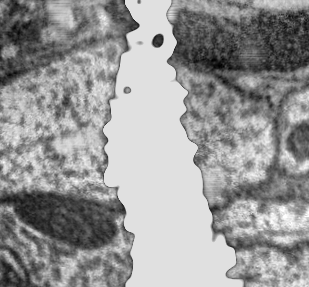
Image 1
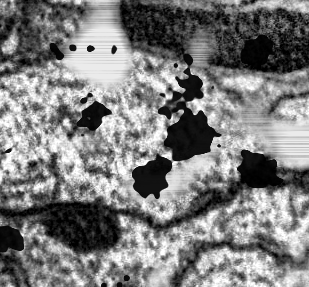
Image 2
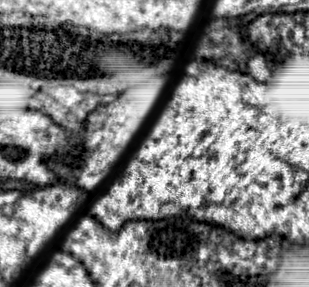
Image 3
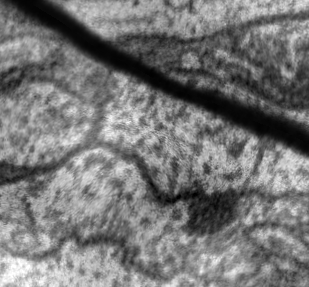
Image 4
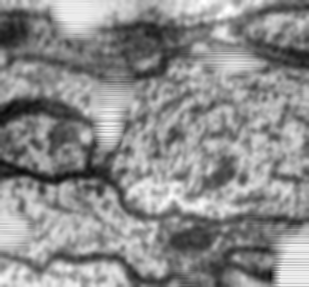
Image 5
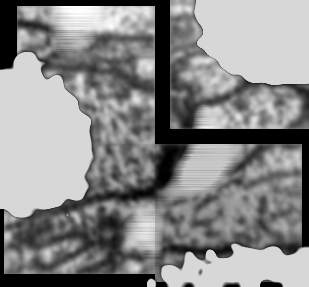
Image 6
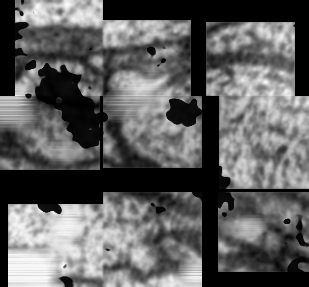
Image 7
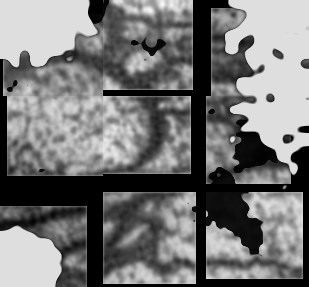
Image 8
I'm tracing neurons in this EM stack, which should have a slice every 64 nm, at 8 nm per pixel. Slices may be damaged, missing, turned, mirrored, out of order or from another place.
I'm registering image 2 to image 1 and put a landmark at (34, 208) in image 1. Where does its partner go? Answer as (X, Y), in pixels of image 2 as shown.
(41, 213)

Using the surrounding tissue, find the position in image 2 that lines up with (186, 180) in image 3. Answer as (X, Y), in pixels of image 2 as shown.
(86, 171)

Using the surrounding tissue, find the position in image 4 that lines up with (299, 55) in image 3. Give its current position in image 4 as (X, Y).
(294, 64)

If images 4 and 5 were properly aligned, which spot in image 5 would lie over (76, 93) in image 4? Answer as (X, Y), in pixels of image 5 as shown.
(69, 115)

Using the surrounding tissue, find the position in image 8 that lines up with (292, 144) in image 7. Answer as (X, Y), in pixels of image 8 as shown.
(25, 147)

